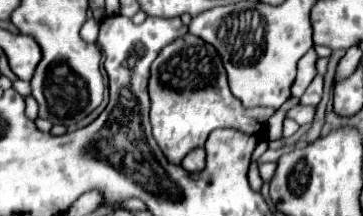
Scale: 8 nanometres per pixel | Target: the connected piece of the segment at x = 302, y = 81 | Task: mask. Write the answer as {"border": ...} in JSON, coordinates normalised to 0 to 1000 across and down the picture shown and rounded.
{"border":[[[857,222],[840,269],[829,269],[824,287],[824,333],[818,333],[818,361],[813,361],[813,389],[807,389],[807,444],[829,444],[840,426],[840,407],[851,398],[851,380],[873,352],[873,250],[868,231]]]}

